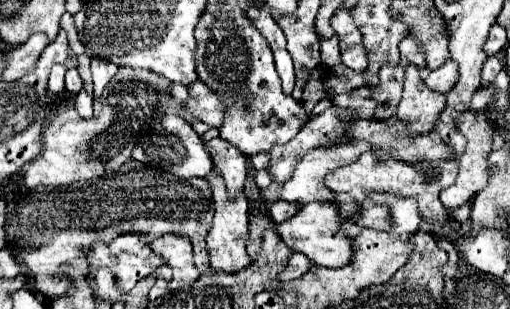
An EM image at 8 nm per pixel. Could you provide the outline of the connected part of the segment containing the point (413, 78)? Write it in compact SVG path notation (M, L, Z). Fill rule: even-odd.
M408 66L404 76L402 100L392 116L406 124L408 136L428 134L434 128L434 122L440 118L444 106L446 106L446 98L440 92L428 90L424 80L420 78L418 68Z

